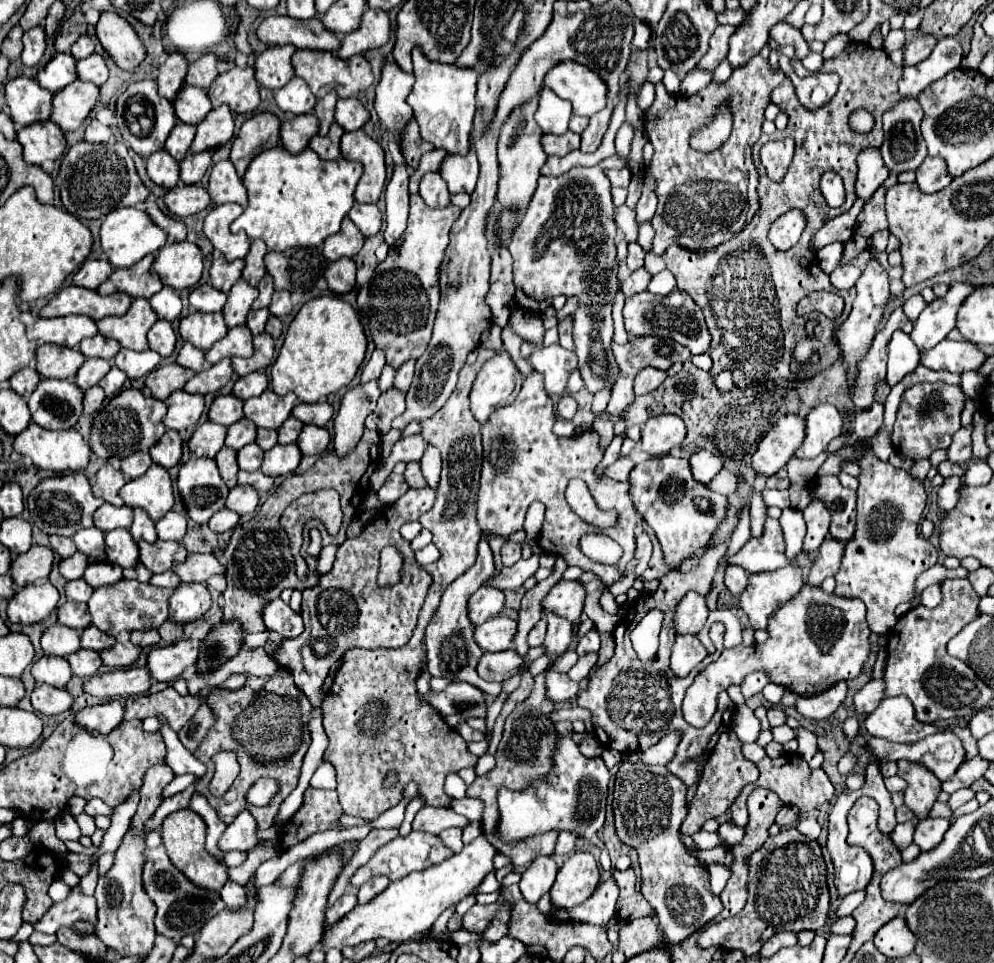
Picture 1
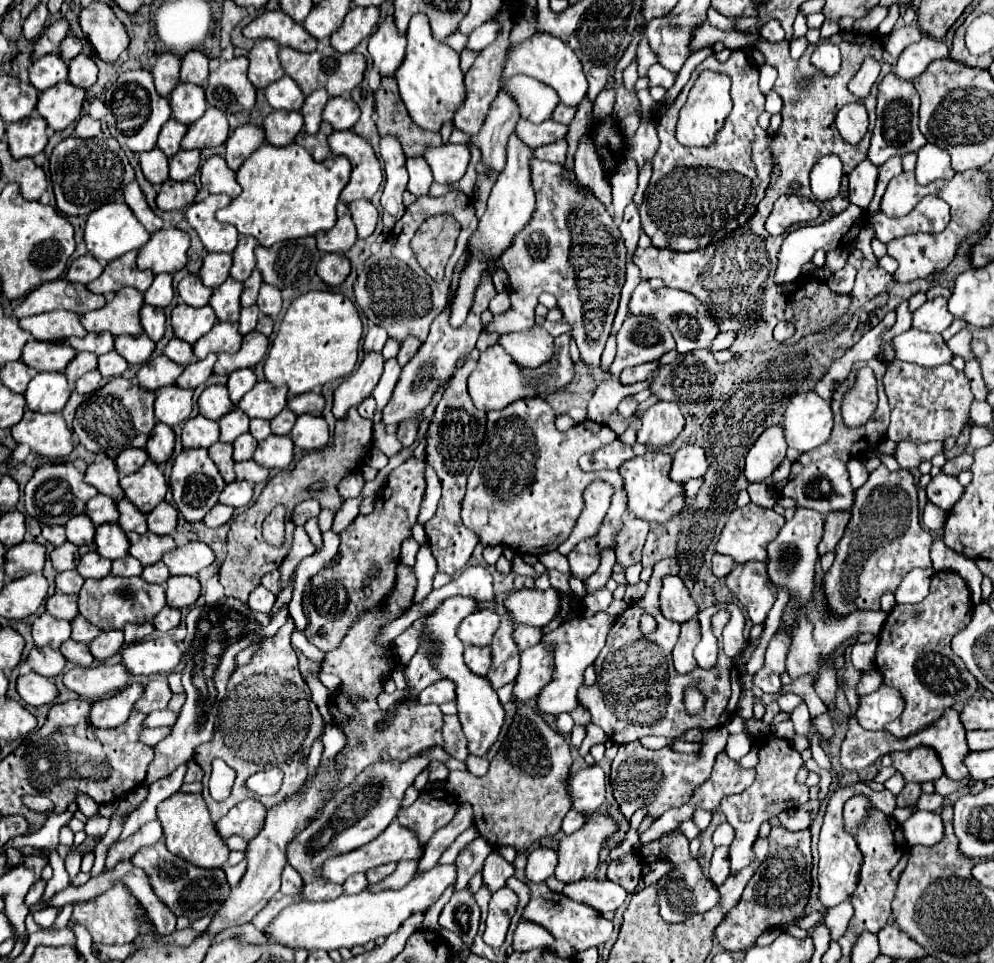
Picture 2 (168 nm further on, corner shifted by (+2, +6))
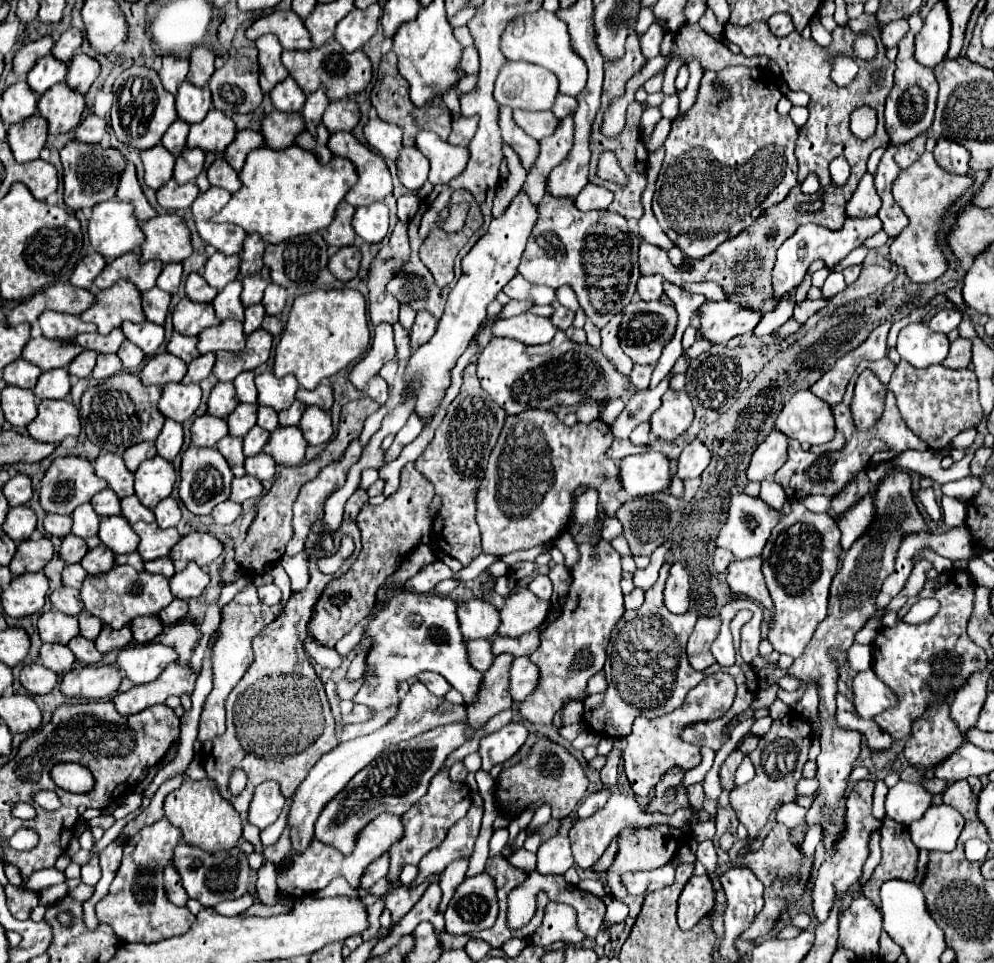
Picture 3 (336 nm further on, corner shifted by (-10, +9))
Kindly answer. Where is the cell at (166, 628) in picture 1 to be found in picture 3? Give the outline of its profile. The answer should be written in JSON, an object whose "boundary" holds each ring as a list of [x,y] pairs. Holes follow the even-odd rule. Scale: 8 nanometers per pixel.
{"boundary":[[[173,599],[165,609],[161,609],[159,619],[163,621],[163,625],[169,627],[169,625],[175,625],[175,623],[183,621],[183,619],[187,617],[187,611],[189,611],[187,601],[183,601],[183,599]]]}

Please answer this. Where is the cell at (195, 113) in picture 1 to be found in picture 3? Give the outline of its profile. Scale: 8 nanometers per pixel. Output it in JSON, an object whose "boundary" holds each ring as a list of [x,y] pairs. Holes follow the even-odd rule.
{"boundary":[[[185,81],[177,91],[177,115],[185,123],[199,123],[207,111],[211,109],[211,93],[209,87],[197,87]]]}

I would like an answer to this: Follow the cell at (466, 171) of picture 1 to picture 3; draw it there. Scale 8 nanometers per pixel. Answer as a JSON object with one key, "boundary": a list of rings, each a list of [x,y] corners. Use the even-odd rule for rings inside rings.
{"boundary":[[[421,131],[417,135],[417,149],[429,159],[431,171],[429,171],[429,181],[433,185],[439,183],[449,183],[469,163],[469,149],[467,147],[457,147],[447,141],[441,141],[435,133]]]}

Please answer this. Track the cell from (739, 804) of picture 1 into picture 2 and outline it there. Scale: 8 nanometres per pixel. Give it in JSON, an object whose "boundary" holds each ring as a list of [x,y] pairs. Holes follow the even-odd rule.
{"boundary":[[[769,734],[769,736],[765,736],[765,740],[757,740],[755,746],[757,746],[759,762],[755,766],[753,784],[745,792],[725,796],[721,800],[721,810],[727,816],[727,822],[735,830],[735,840],[729,850],[731,876],[737,874],[741,868],[747,868],[747,864],[751,864],[755,860],[753,842],[755,842],[759,826],[763,822],[767,822],[773,814],[779,814],[789,806],[797,808],[809,800],[809,788],[805,784],[797,784],[797,780],[795,780],[797,770],[803,764],[803,760],[801,760],[801,754],[789,744],[789,740],[777,738],[775,734]]]}

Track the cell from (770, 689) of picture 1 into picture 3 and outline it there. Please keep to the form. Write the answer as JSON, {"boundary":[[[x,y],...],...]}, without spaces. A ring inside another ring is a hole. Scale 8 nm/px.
{"boundary":[[[768,715],[764,718],[758,719],[752,725],[750,732],[758,737],[763,737],[770,729],[772,718]]]}

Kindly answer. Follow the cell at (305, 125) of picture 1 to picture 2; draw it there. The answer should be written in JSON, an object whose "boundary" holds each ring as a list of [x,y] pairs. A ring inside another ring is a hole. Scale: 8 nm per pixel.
{"boundary":[[[273,110],[261,124],[265,132],[265,142],[281,148],[293,144],[295,136],[303,128],[303,116],[299,112],[287,112],[287,110]]]}

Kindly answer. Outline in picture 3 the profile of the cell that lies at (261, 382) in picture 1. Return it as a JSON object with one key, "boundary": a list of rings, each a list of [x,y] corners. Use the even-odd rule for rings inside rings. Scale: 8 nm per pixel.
{"boundary":[[[245,371],[239,377],[235,377],[233,381],[235,389],[237,389],[237,397],[241,403],[255,403],[257,401],[257,389],[255,389],[255,373],[253,371]]]}

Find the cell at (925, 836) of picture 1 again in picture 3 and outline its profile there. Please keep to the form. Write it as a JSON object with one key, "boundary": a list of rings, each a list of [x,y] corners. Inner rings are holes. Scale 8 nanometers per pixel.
{"boundary":[[[933,805],[925,817],[909,825],[909,833],[917,849],[953,851],[963,831],[963,817],[949,805]]]}

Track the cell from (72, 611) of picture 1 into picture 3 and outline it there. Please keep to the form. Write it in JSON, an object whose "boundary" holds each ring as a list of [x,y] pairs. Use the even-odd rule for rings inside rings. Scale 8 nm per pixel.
{"boundary":[[[59,587],[57,591],[53,591],[51,603],[57,611],[61,611],[65,615],[79,615],[83,609],[79,589],[71,589],[71,587]]]}

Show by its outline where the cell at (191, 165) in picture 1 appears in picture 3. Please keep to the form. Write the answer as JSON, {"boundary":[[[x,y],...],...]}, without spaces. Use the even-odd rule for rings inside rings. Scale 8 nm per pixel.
{"boundary":[[[185,149],[185,153],[177,157],[173,177],[177,183],[189,183],[203,171],[203,165],[205,165],[205,153],[201,149]]]}

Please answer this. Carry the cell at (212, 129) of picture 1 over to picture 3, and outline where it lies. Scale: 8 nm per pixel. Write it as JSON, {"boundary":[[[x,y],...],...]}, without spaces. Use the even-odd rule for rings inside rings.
{"boundary":[[[211,109],[201,123],[195,123],[191,127],[187,137],[187,147],[189,149],[199,147],[205,153],[207,151],[223,153],[227,145],[235,139],[235,133],[237,133],[237,127],[233,119],[229,119],[225,113],[217,109]]]}

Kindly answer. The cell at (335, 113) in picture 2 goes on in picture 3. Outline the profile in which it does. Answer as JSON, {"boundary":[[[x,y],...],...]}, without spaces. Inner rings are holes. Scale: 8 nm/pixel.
{"boundary":[[[339,99],[331,101],[329,109],[325,111],[323,125],[335,133],[335,131],[353,131],[353,127],[359,123],[361,111],[359,105],[353,99]]]}

